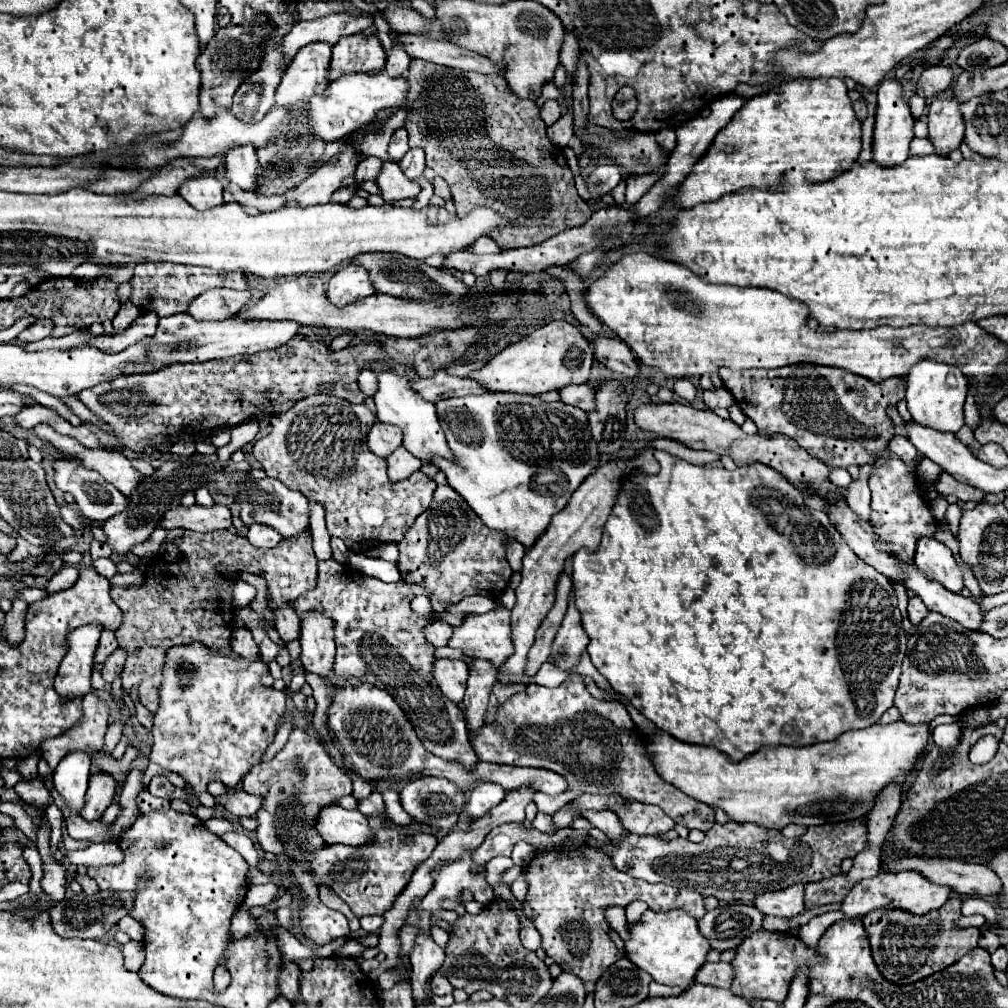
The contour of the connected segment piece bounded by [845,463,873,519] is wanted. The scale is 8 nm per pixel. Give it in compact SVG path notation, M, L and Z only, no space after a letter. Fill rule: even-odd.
M865 463L859 471L859 479L853 481L845 491L845 497L847 497L847 503L851 505L851 509L855 509L855 513L863 519L869 517L869 487L867 487L867 481L869 481L869 473L871 473L871 463Z

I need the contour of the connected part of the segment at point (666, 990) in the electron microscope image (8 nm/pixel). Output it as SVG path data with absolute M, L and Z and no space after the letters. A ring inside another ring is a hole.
M653 981L649 997L669 997L669 995L679 995L679 993L681 993L681 989L677 989L677 987L665 987L665 985Z

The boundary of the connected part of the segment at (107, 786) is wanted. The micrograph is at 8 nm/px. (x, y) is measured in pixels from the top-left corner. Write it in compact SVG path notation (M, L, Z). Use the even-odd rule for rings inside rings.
M101 771L97 775L91 775L89 789L85 793L85 809L81 809L81 817L87 821L97 821L103 811L113 803L117 793L117 781Z

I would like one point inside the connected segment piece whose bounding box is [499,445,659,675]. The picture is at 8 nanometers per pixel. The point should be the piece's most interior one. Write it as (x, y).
(579, 525)

